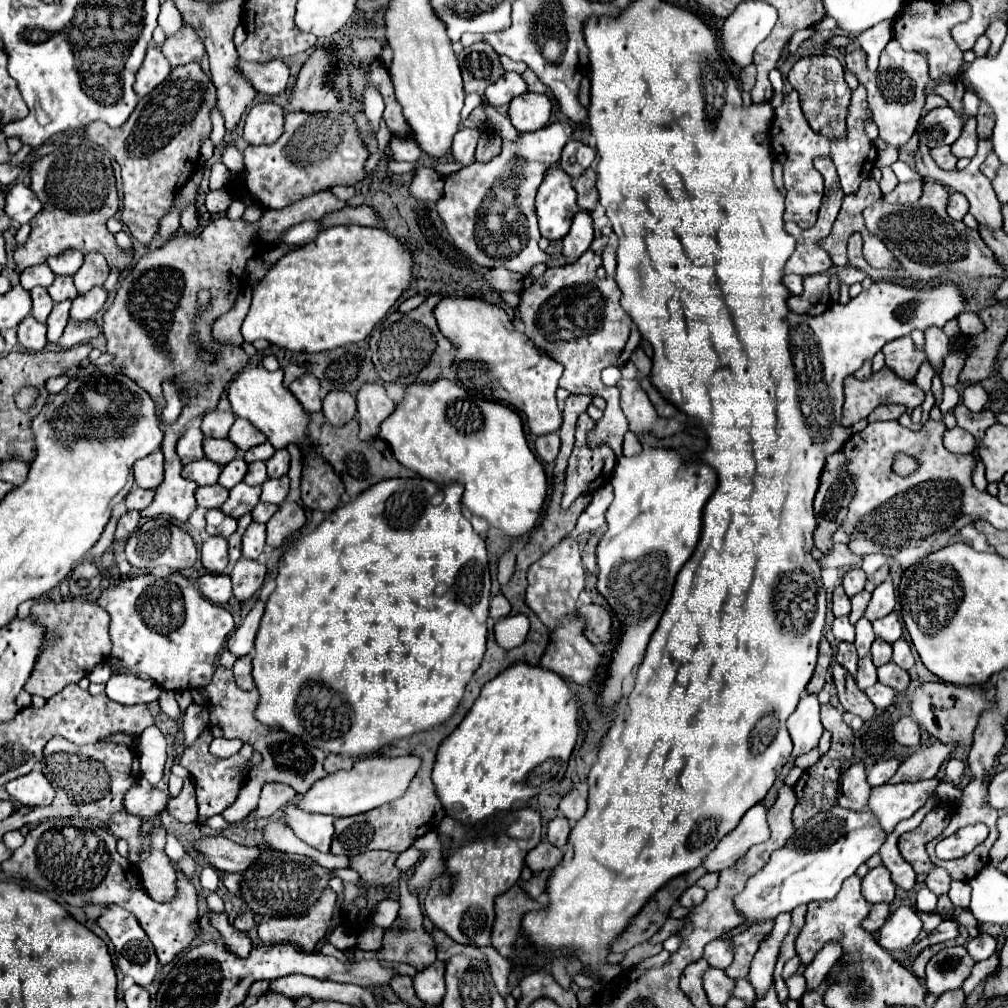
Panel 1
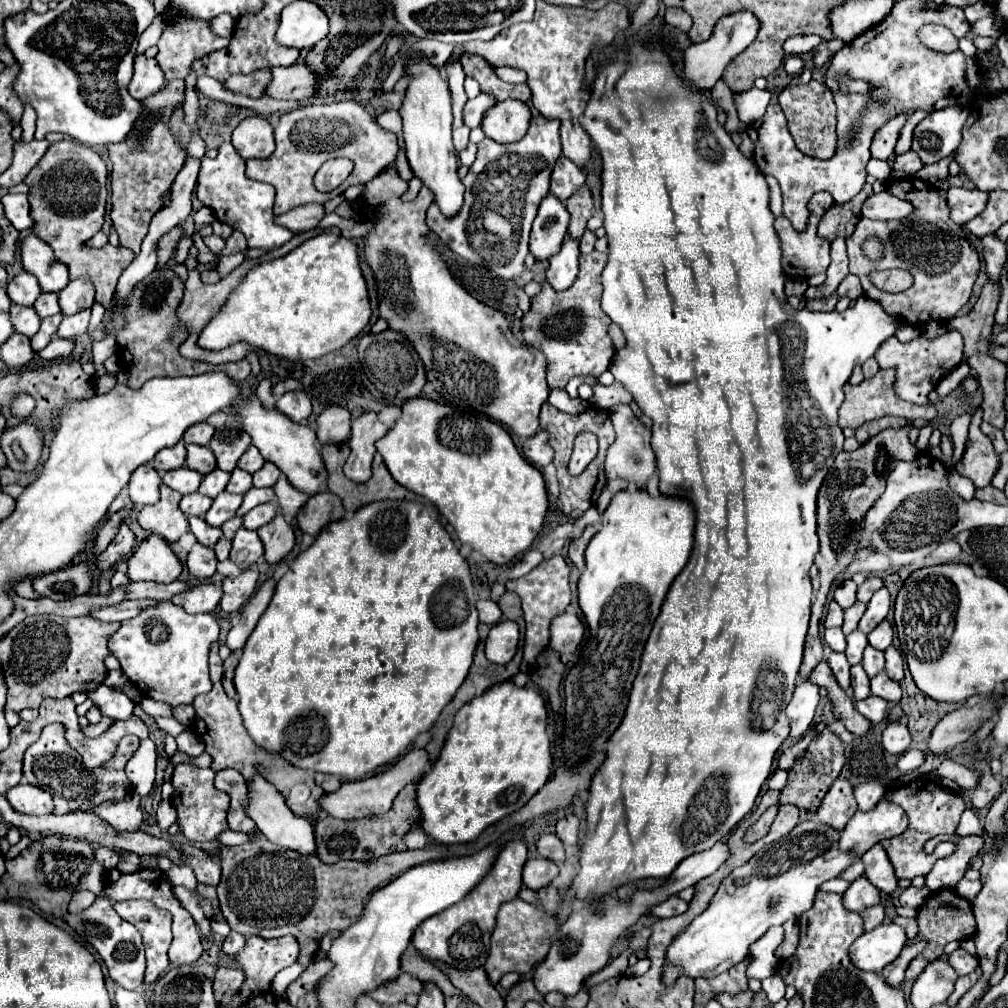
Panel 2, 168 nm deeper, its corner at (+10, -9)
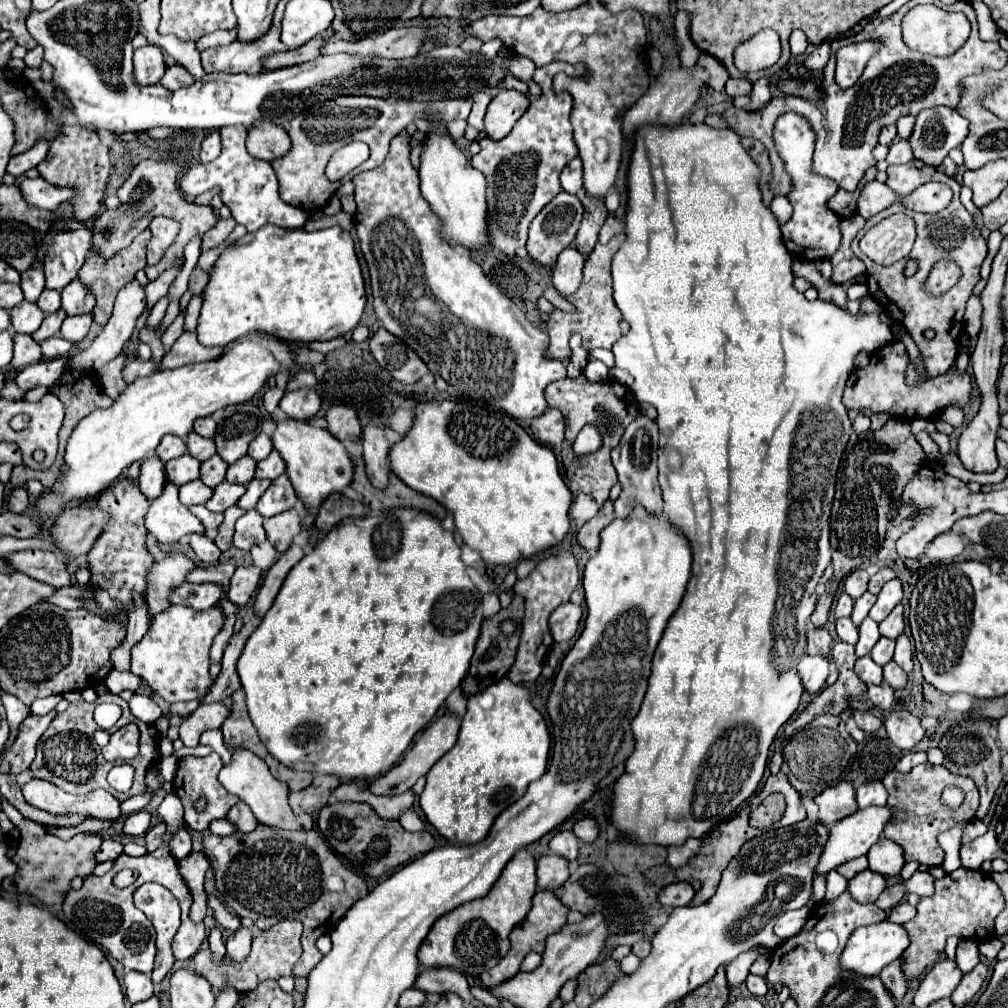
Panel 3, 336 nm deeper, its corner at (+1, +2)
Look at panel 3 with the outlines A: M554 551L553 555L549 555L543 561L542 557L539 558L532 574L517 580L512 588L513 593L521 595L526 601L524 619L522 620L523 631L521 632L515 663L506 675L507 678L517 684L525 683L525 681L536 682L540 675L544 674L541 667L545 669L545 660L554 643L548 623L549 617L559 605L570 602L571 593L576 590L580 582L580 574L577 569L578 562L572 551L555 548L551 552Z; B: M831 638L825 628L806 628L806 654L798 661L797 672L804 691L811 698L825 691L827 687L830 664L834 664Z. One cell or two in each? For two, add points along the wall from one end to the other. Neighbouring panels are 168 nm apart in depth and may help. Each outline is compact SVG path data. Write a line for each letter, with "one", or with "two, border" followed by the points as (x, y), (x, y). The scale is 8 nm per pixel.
A: one
B: two, border (806, 654), (823, 655), (830, 663)

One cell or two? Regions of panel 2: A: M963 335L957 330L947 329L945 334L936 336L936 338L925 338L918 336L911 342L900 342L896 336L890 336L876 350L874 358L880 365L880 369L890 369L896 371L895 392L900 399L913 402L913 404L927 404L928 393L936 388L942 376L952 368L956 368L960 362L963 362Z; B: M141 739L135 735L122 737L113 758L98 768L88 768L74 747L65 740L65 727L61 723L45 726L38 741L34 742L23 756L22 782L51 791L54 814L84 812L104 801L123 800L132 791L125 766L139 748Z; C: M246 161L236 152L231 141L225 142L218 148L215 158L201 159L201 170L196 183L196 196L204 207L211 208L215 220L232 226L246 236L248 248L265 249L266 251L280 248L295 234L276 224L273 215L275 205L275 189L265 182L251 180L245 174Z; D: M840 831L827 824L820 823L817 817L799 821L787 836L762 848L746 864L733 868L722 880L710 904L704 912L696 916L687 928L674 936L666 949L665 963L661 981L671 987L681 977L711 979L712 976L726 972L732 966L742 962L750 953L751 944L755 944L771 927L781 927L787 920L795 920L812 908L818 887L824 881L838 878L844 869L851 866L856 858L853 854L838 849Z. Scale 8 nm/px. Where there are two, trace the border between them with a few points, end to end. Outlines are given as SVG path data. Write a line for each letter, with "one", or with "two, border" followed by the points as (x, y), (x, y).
A: one
B: one
C: one
D: one

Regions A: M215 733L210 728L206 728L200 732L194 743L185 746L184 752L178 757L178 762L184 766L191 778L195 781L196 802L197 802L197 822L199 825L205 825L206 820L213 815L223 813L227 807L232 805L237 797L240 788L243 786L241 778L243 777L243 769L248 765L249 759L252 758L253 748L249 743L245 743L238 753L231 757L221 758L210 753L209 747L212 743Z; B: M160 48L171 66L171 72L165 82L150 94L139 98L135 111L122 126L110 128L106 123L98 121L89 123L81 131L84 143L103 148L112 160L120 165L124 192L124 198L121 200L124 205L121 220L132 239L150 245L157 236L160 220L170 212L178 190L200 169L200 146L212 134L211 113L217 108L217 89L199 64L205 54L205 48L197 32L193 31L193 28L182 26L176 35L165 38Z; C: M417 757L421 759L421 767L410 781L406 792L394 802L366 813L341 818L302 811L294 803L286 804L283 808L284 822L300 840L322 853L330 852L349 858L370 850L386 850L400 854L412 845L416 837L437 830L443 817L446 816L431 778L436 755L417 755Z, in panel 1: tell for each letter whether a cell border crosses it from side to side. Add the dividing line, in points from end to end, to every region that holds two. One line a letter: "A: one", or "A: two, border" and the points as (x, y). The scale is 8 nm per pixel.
A: one
B: two, border (199, 62), (190, 61), (184, 65), (176, 65), (171, 68)
C: two, border (335, 818), (333, 823), (334, 832), (329, 851)

